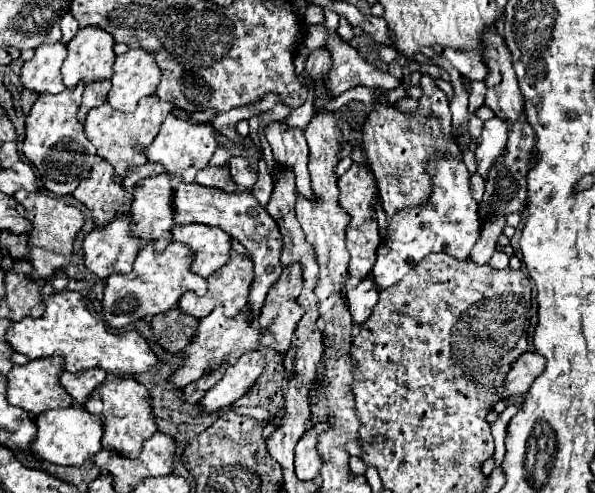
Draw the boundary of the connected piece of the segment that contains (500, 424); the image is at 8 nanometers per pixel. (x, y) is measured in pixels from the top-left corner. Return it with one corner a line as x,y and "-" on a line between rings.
523,404
508,406
502,413
499,414
498,419
491,423
492,436
495,444
495,452
493,454
495,461
495,467
499,467
506,452
504,441
506,438
506,427
509,420
517,414
523,407

